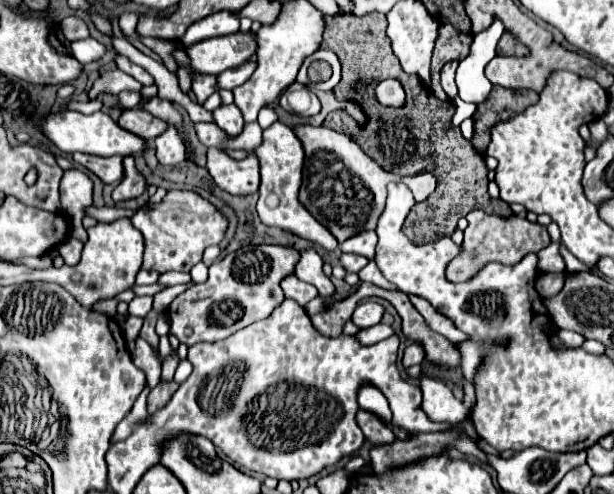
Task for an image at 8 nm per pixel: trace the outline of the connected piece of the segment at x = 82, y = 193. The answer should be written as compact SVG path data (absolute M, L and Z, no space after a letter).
M66 169L60 181L60 199L62 199L62 209L66 211L66 215L70 215L72 237L86 243L82 217L84 217L84 207L92 205L90 177L78 169Z

